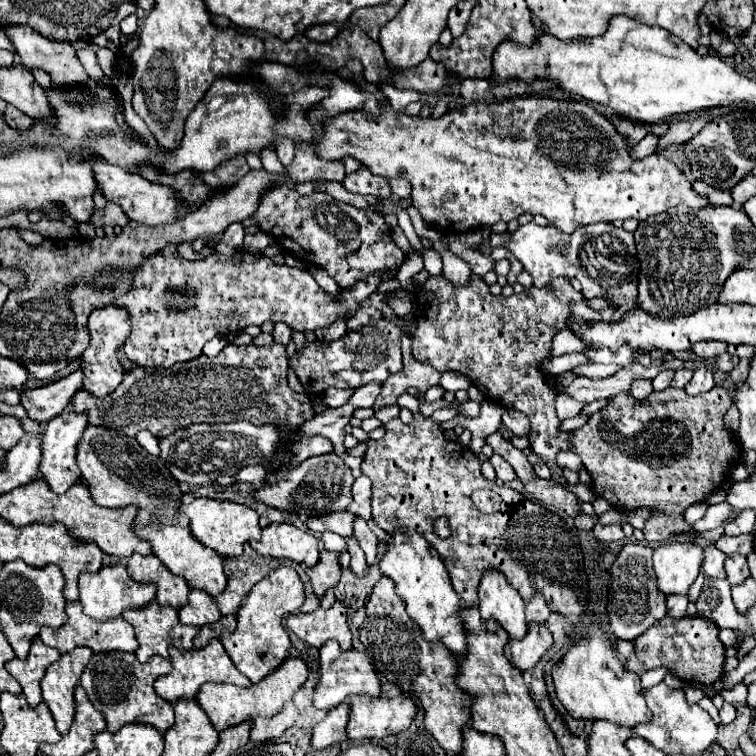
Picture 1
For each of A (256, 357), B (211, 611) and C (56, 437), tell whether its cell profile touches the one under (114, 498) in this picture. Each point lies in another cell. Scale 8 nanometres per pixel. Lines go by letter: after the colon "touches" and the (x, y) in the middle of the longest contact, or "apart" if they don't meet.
A: touches (112, 429)
B: touches (204, 591)
C: touches (75, 452)

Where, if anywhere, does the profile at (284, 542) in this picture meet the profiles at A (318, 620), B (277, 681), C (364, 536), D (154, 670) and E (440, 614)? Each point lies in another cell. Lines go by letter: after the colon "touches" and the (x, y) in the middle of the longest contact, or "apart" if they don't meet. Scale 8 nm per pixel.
A: apart
B: apart
C: apart
D: apart
E: apart

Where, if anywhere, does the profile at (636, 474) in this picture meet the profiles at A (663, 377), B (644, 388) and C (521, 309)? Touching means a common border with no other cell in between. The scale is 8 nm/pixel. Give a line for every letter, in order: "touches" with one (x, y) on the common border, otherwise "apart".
A: touches (661, 390)
B: touches (637, 399)
C: touches (571, 440)

